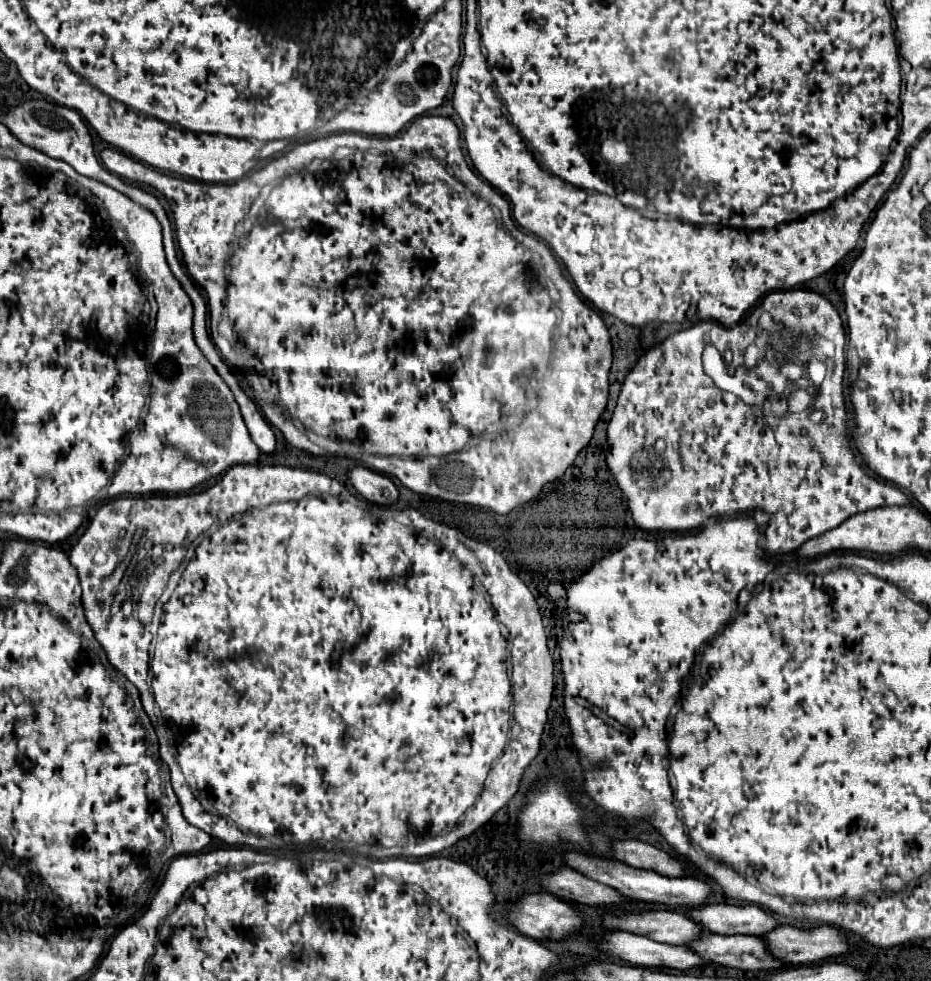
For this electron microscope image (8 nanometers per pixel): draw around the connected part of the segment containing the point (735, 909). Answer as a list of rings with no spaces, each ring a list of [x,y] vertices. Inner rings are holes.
[[[704,905],[690,911],[690,915],[708,931],[720,935],[766,935],[766,931],[778,927],[774,915],[758,905]]]

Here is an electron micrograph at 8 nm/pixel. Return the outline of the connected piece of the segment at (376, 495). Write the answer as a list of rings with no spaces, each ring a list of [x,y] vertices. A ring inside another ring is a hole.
[[[354,467],[350,471],[350,483],[366,501],[376,505],[394,505],[400,495],[398,487],[392,483],[390,477],[374,473],[366,467]]]

